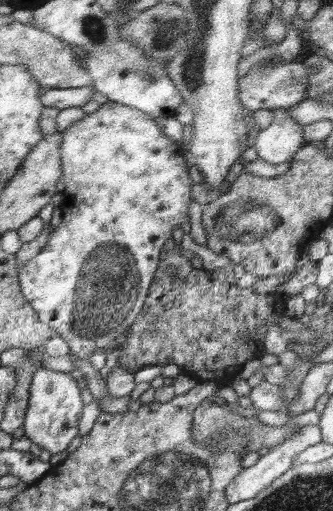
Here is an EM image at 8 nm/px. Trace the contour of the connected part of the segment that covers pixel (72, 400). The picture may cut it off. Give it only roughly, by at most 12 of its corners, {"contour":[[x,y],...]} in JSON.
{"contour":[[68,373],[32,375],[24,436],[51,454],[78,435],[80,387]]}

